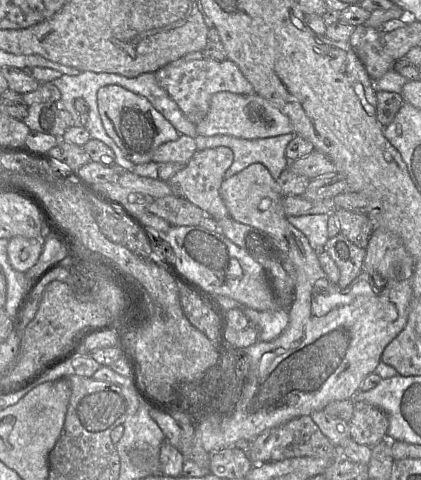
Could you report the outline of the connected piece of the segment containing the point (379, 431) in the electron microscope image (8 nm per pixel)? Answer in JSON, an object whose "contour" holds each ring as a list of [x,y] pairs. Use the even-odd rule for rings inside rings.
{"contour":[[[354,401],[354,412],[348,424],[350,438],[357,444],[372,447],[387,439],[388,416],[370,403]]]}

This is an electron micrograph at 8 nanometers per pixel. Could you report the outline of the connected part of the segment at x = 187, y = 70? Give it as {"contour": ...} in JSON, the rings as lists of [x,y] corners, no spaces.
{"contour":[[[180,58],[155,72],[159,85],[166,90],[177,103],[186,118],[197,125],[210,107],[211,97],[218,92],[231,92],[240,95],[253,94],[254,88],[246,79],[239,67],[231,60],[217,61],[212,59],[185,60]]]}

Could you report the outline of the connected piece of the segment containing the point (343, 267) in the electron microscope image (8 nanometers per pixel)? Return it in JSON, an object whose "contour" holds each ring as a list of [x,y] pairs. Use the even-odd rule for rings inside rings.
{"contour":[[[342,233],[329,238],[324,245],[324,250],[339,268],[340,276],[337,285],[346,288],[361,273],[366,250],[352,243]]]}

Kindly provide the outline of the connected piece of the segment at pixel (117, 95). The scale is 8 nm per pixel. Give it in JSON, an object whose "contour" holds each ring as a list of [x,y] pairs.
{"contour":[[[106,85],[97,92],[97,104],[103,127],[134,165],[152,161],[153,154],[162,144],[175,141],[180,133],[143,96],[119,85]]]}

